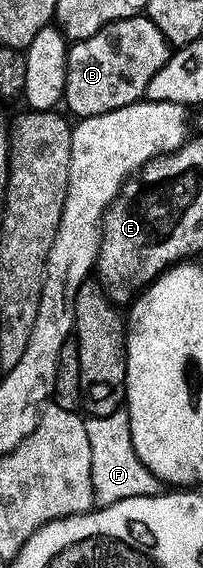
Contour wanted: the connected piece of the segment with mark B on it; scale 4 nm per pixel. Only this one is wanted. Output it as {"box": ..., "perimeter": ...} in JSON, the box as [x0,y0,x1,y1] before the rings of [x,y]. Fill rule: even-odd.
{"box":[63,16,172,120],"perimeter":[[[147,16],[126,18],[98,30],[94,38],[75,41],[68,49],[68,77],[63,103],[80,120],[98,118],[141,103],[150,82],[171,59],[172,47]]]}

